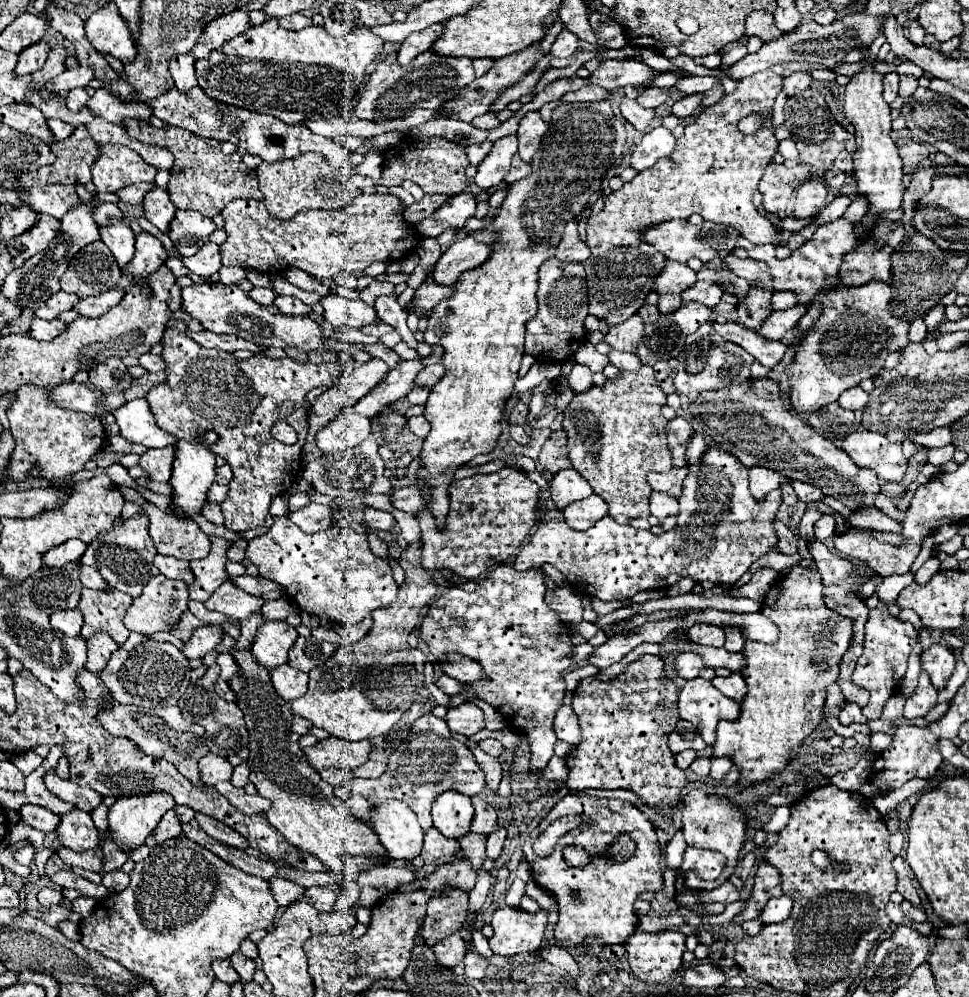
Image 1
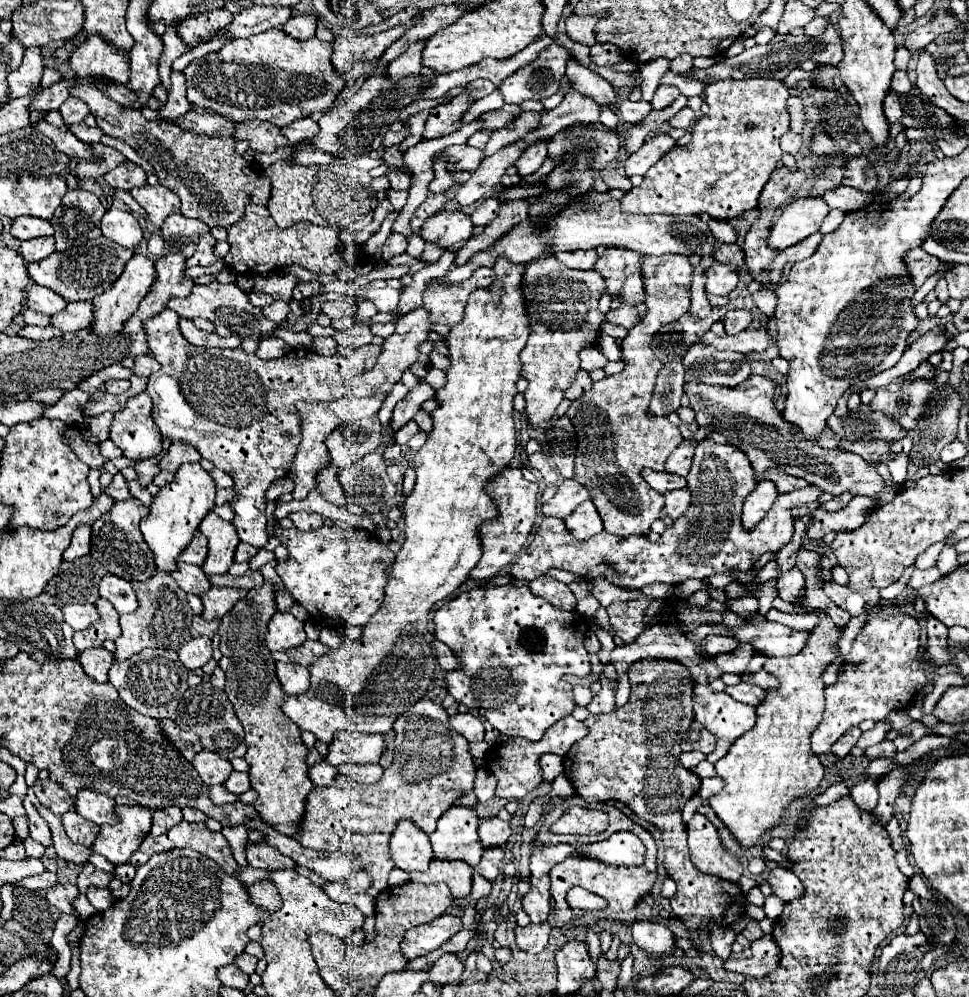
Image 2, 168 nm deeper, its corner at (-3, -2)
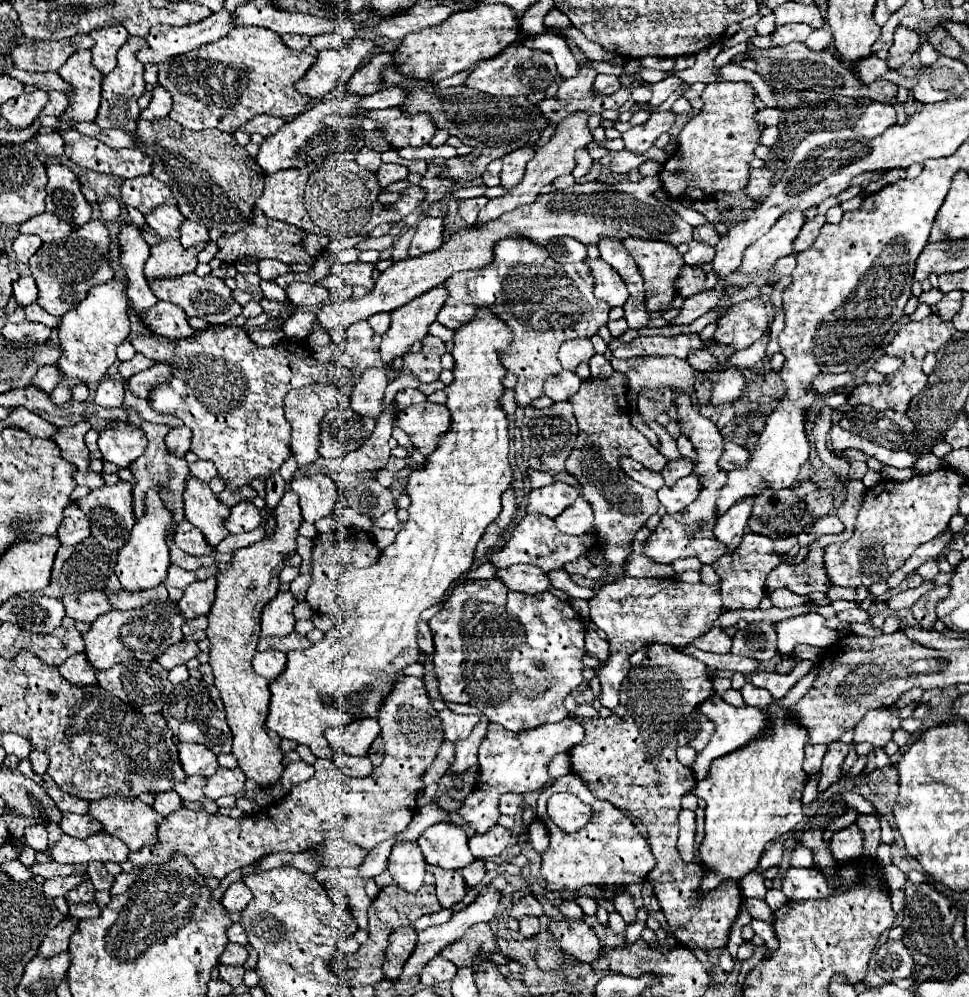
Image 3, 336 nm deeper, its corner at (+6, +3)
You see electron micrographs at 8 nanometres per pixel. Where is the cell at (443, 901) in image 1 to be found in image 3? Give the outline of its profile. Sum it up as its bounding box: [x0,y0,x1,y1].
[384,925,418,979]

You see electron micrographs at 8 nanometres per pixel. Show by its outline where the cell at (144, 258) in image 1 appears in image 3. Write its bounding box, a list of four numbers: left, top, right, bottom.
[50,279,130,405]

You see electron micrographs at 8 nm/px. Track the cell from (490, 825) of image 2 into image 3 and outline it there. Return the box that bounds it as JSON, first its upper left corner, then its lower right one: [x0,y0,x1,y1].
[470,825,510,859]

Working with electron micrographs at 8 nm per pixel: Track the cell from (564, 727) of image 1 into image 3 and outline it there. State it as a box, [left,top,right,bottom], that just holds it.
[460,717,584,833]

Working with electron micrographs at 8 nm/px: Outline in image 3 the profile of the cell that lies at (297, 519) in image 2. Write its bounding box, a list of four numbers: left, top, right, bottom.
[206,491,302,789]

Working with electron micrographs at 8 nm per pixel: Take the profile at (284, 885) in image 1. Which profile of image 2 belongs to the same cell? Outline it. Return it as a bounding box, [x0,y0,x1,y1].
[249,880,281,912]

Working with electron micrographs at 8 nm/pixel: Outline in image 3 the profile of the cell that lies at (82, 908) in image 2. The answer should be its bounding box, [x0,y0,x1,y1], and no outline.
[70,903,100,919]

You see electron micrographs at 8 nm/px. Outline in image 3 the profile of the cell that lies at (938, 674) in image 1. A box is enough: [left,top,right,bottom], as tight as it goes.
[912,585,948,629]

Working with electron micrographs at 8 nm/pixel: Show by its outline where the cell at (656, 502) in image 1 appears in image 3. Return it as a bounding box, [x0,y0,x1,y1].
[658,475,700,513]

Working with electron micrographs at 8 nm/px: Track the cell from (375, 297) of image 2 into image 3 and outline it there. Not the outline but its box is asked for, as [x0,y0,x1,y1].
[330,261,374,291]

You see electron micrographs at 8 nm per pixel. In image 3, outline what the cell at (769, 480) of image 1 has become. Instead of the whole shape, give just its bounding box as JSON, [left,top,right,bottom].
[714,499,754,553]

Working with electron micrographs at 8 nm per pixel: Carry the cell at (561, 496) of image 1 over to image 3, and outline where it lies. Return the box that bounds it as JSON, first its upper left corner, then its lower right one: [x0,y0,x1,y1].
[528,481,578,517]

